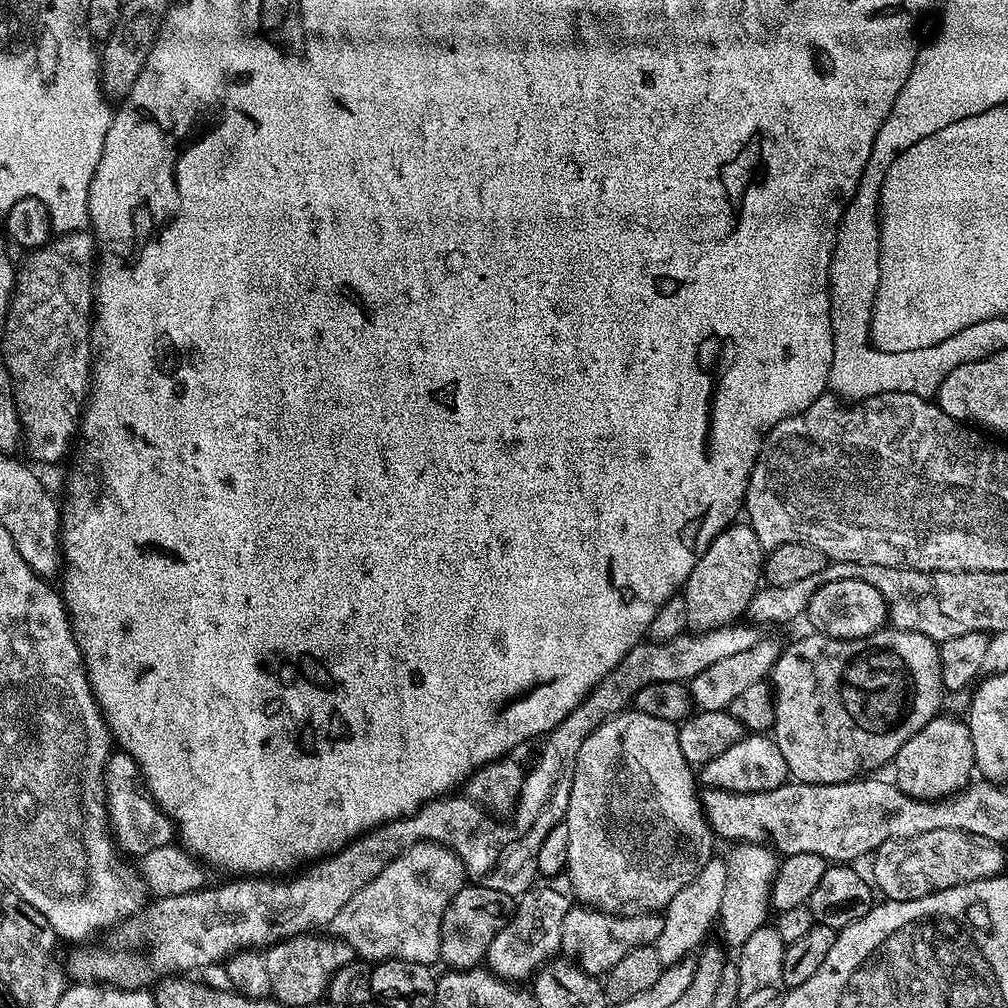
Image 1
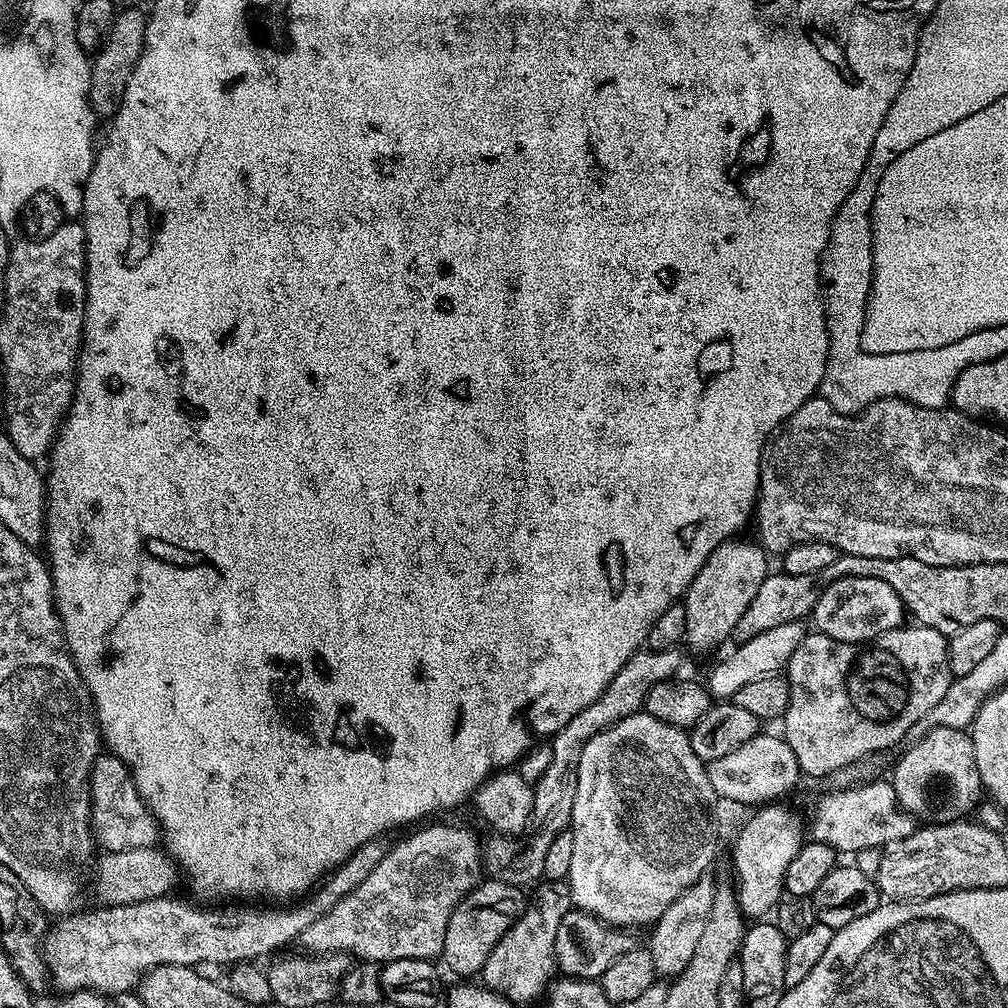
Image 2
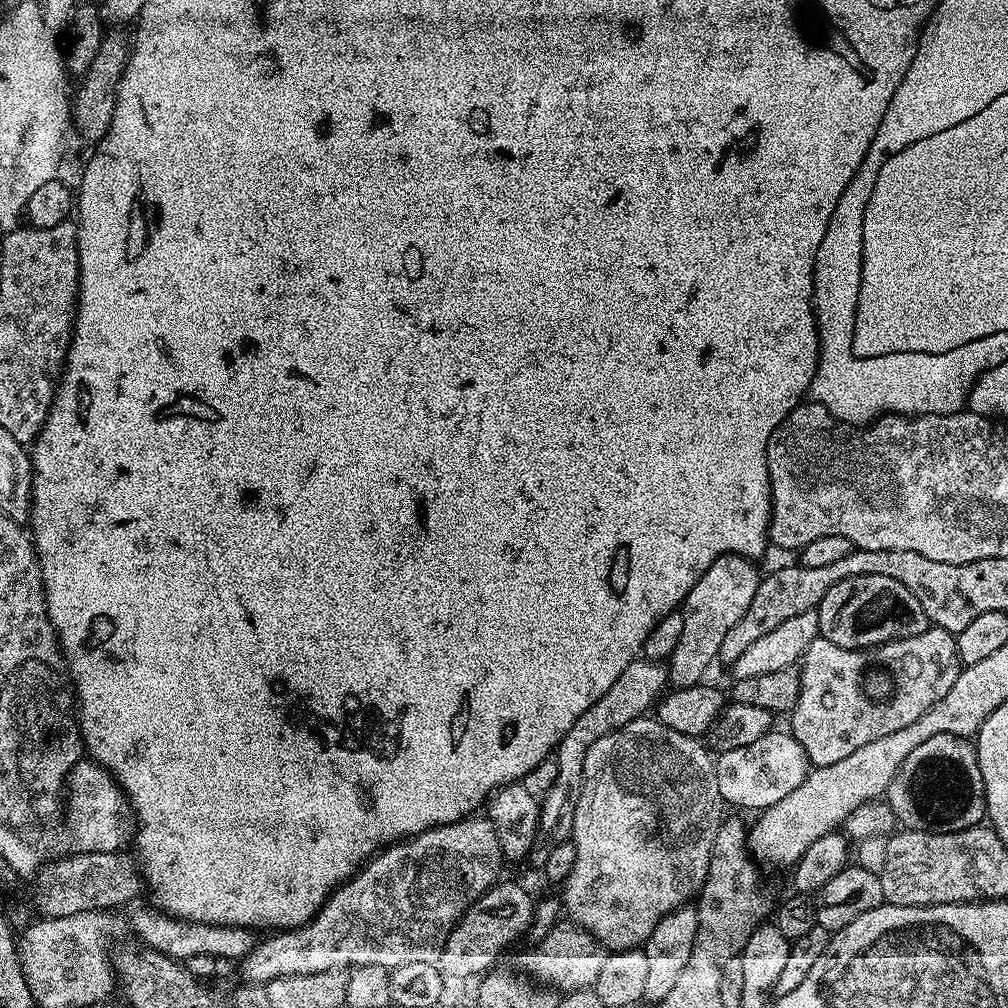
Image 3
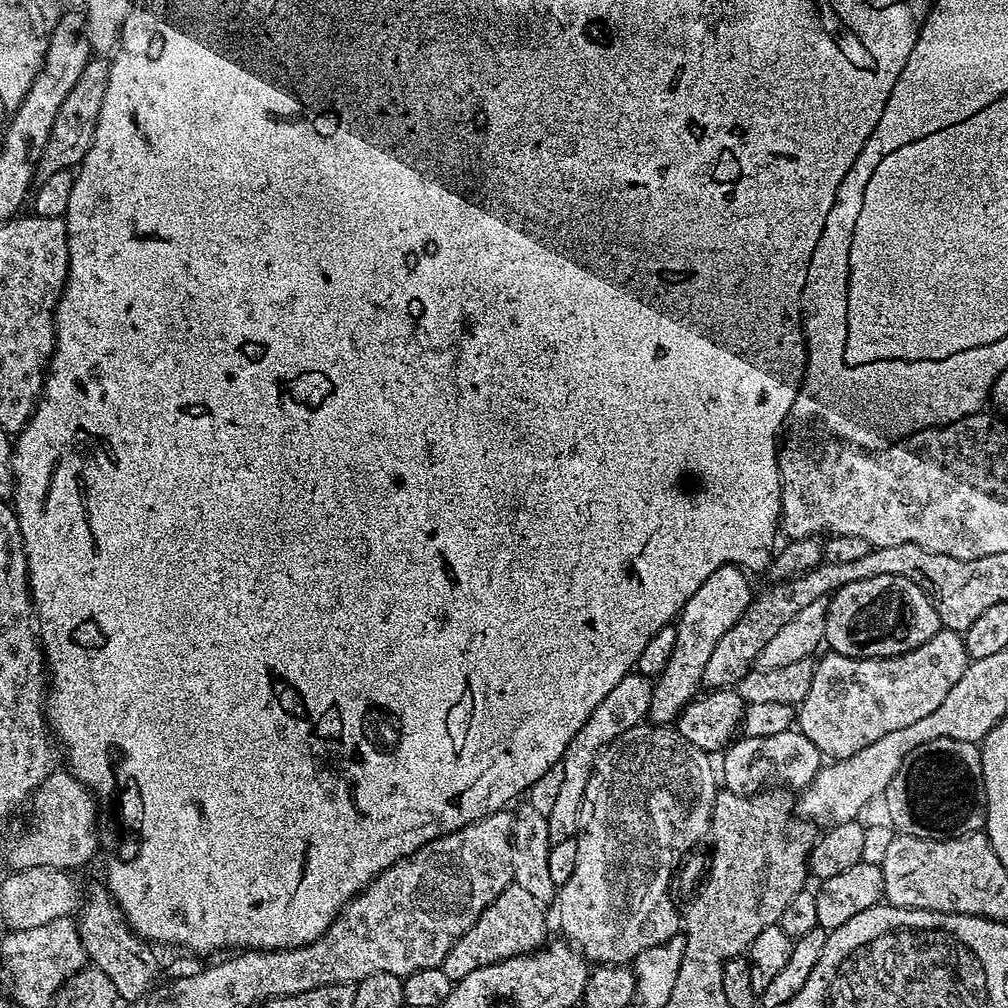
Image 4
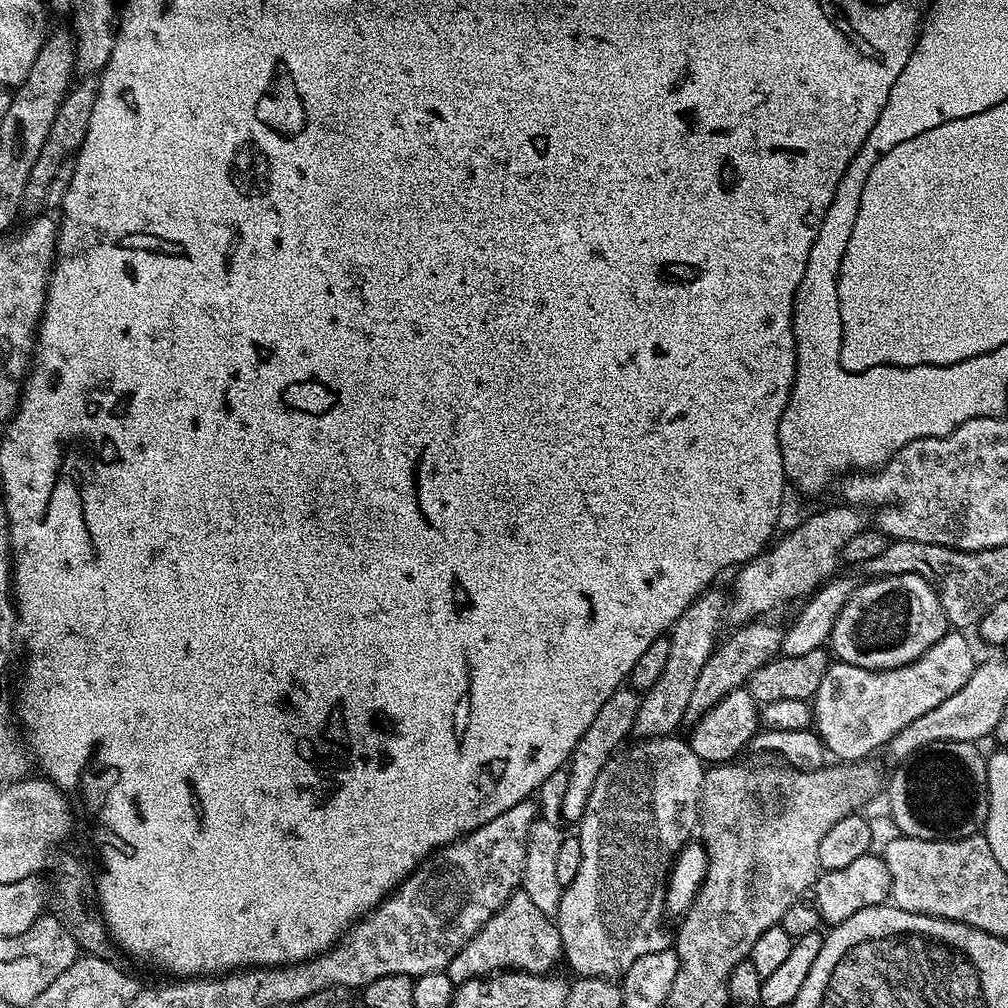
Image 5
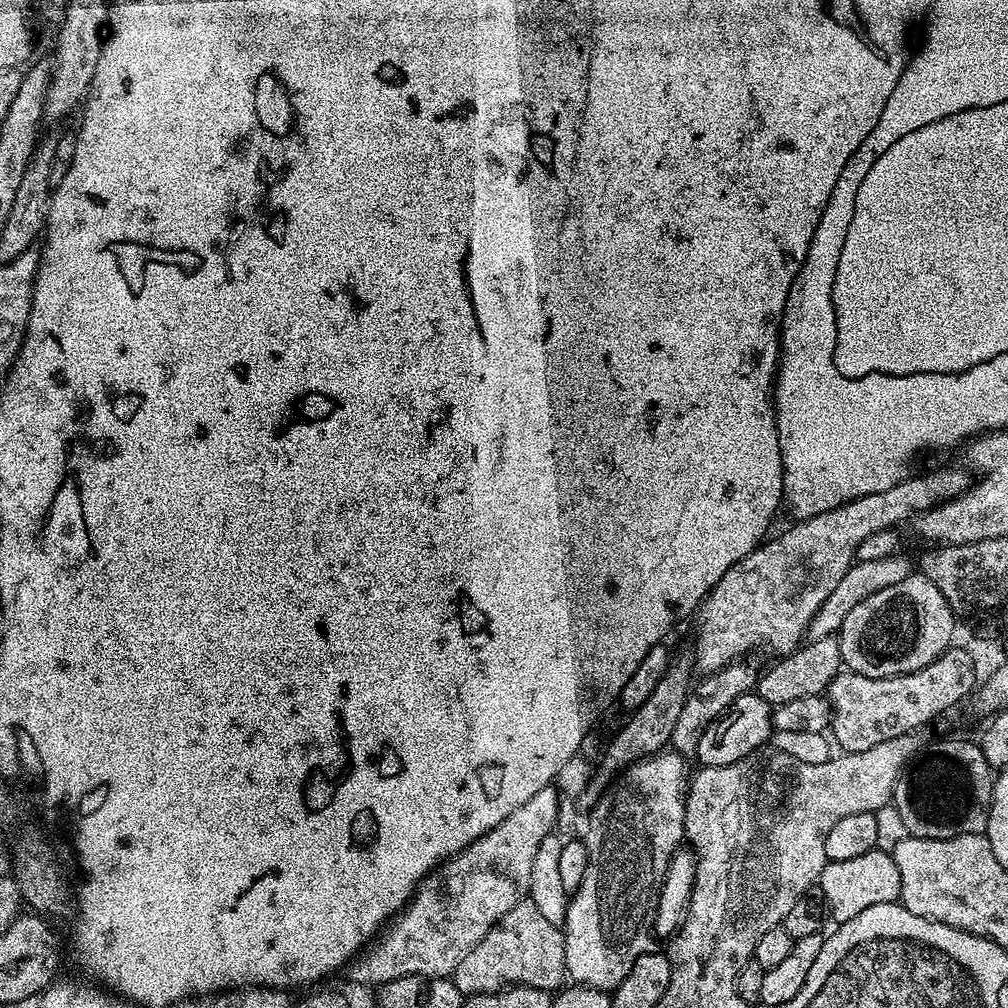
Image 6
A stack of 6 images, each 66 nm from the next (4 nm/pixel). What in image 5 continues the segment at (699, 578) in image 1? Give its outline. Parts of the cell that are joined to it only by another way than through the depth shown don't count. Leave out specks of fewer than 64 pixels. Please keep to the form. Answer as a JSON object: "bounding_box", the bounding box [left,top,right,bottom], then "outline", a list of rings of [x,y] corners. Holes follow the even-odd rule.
{"bounding_box":[633,590,726,738],"outline":[[[717,590],[700,593],[696,601],[677,618],[670,629],[670,655],[662,670],[658,682],[650,686],[640,697],[638,718],[634,718],[633,733],[640,738],[653,736],[670,736],[677,731],[676,727],[684,724],[686,706],[690,703],[690,694],[698,682],[702,666],[717,647],[720,632],[720,619],[726,616],[726,596]]]}

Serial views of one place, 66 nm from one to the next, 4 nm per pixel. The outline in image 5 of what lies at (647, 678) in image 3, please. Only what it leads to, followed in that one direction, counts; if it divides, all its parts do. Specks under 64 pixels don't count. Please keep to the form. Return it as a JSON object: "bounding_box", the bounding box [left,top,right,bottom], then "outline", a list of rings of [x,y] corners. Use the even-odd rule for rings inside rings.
{"bounding_box":[559,686,641,826],"outline":[[[621,686],[617,692],[610,694],[610,698],[606,698],[606,703],[602,705],[602,710],[598,710],[594,722],[590,722],[586,734],[582,734],[582,738],[578,738],[578,746],[574,746],[572,758],[566,765],[568,785],[565,786],[564,797],[560,800],[561,818],[559,817],[559,819],[565,825],[567,825],[566,823],[572,824],[572,826],[579,825],[582,814],[586,810],[588,796],[592,793],[592,787],[602,766],[606,766],[606,762],[617,749],[633,735],[632,727],[634,726],[634,718],[638,718],[640,697],[641,693],[631,687]]]}

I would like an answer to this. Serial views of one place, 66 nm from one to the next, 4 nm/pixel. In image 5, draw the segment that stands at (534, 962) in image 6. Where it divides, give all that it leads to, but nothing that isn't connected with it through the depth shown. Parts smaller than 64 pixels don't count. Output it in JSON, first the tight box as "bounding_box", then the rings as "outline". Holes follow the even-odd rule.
{"bounding_box":[446,890,562,986],"outline":[[[517,890],[512,893],[501,908],[454,954],[454,958],[446,969],[453,984],[459,986],[467,980],[478,980],[498,972],[538,972],[548,974],[553,971],[556,963],[561,963],[562,949],[560,947],[560,932],[556,921],[551,916],[542,914],[534,901]]]}

